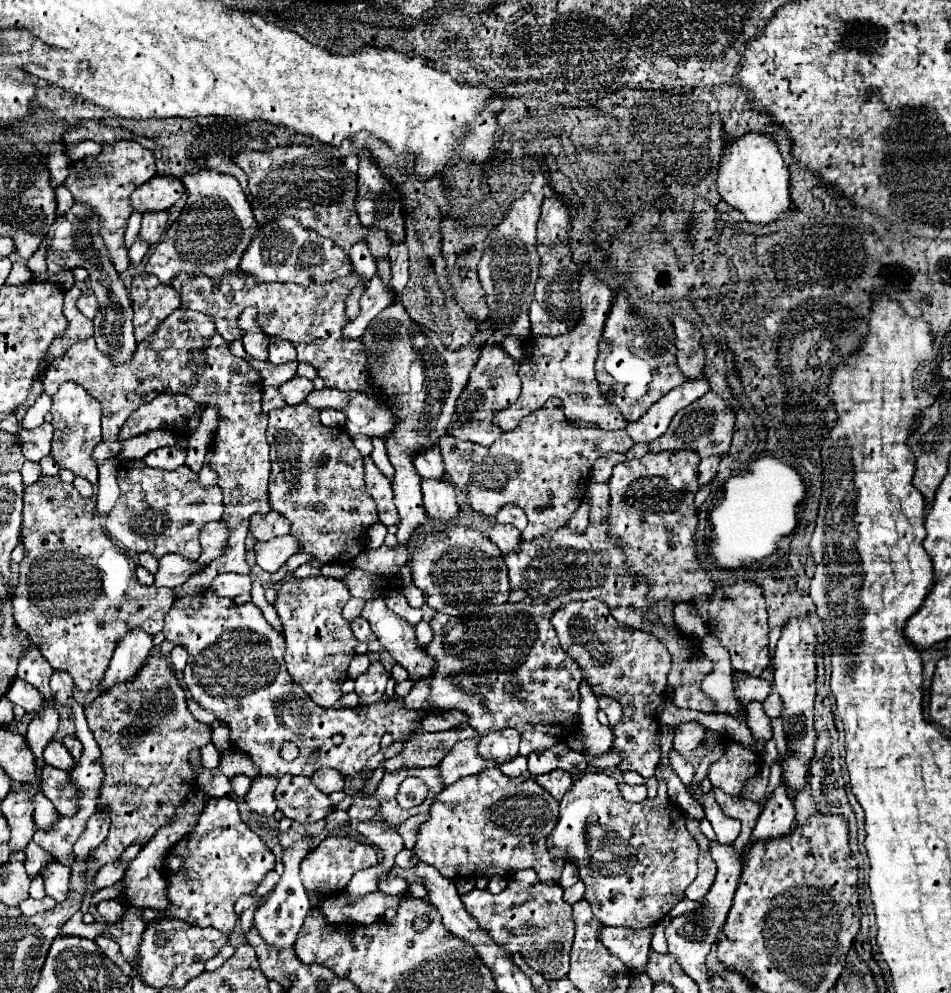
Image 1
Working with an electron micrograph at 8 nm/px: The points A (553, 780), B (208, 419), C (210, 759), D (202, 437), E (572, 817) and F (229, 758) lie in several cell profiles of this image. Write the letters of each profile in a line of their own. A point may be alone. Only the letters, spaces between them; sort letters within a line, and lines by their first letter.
A
B D
C
E
F

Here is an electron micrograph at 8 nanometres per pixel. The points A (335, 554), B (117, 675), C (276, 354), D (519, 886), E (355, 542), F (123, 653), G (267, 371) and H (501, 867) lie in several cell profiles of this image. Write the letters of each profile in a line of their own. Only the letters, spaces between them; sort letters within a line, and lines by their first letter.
A E
B F
C
D
G
H

